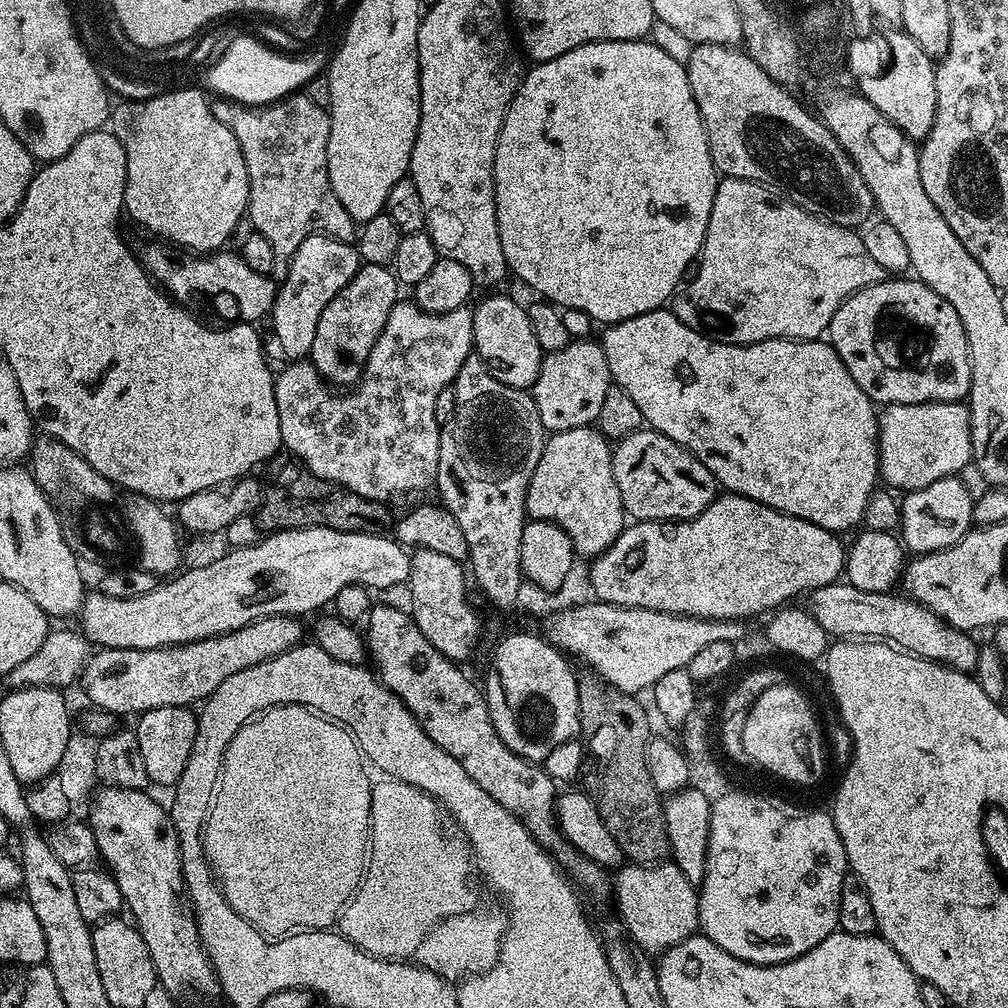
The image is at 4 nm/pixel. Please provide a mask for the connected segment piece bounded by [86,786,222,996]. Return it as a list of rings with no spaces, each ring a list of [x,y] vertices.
[[[111,786],[95,793],[90,804],[92,813],[86,820],[98,842],[99,859],[105,860],[107,871],[118,882],[124,908],[132,911],[131,919],[146,942],[146,950],[150,950],[159,987],[172,996],[217,995],[222,984],[200,941],[200,928],[184,887],[172,817],[165,805],[163,808],[148,794],[138,788]]]

